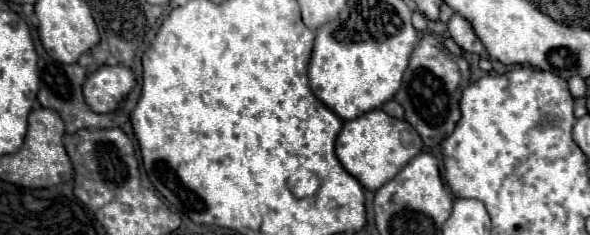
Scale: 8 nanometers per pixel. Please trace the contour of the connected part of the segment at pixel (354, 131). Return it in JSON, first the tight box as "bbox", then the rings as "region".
{"bbox":[335,110,423,190],"region":[[[371,110],[361,118],[343,122],[343,128],[335,140],[335,154],[339,162],[367,190],[379,190],[421,150],[423,142],[413,126],[409,126],[405,120],[397,120],[385,114],[383,110]]]}

